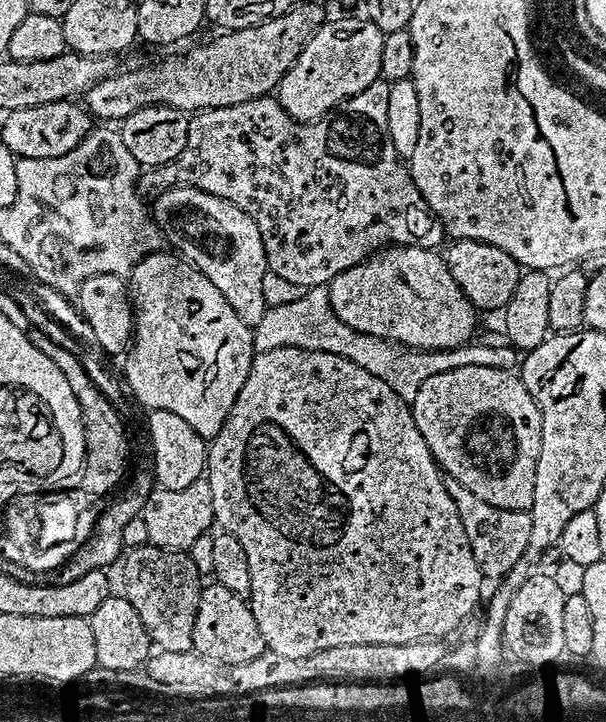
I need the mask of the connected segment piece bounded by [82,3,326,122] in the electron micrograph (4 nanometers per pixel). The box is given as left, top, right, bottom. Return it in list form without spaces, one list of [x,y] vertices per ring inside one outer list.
[[[304,4],[292,8],[289,12],[284,12],[280,16],[275,16],[273,20],[265,20],[262,24],[257,24],[255,28],[237,28],[235,30],[225,31],[223,34],[216,34],[209,44],[200,44],[197,48],[189,50],[185,56],[168,56],[165,60],[160,60],[157,64],[144,64],[141,68],[132,68],[129,72],[120,72],[117,74],[109,74],[105,80],[100,80],[94,85],[91,90],[84,93],[82,97],[82,104],[88,109],[88,115],[95,118],[100,122],[121,122],[128,115],[134,114],[135,111],[142,110],[144,107],[174,107],[178,111],[182,111],[187,114],[195,114],[200,112],[203,108],[217,108],[218,106],[234,106],[238,102],[250,102],[250,98],[258,98],[259,96],[269,95],[279,85],[280,79],[286,75],[290,70],[292,63],[298,58],[298,54],[304,48],[304,43],[309,40],[313,32],[325,23],[326,15],[316,4]]]

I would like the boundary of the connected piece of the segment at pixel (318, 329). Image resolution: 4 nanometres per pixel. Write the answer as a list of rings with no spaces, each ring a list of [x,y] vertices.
[[[327,287],[309,288],[296,295],[300,296],[285,304],[265,307],[262,320],[251,325],[252,344],[256,352],[275,348],[305,348],[341,356],[362,366],[362,370],[382,378],[382,382],[386,382],[386,386],[390,386],[390,390],[394,390],[394,394],[398,394],[405,402],[410,402],[414,394],[418,394],[418,386],[422,386],[426,378],[434,378],[434,374],[458,370],[458,366],[490,366],[512,370],[518,364],[517,349],[490,349],[484,342],[469,342],[459,348],[439,350],[405,348],[403,344],[396,344],[392,340],[383,340],[354,330],[346,326],[346,322],[336,319],[332,303],[328,301]]]

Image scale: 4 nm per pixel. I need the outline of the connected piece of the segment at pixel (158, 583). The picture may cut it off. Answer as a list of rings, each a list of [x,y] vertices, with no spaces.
[[[147,543],[143,548],[131,549],[123,557],[123,564],[123,595],[128,597],[130,606],[134,606],[134,610],[138,610],[138,618],[142,618],[142,626],[146,626],[149,641],[161,652],[193,651],[194,618],[198,614],[202,577],[194,566],[192,556],[188,552],[171,552],[165,548],[155,548],[152,544]]]

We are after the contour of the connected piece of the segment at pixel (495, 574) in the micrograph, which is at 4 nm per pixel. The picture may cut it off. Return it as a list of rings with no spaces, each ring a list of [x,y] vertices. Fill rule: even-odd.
[[[445,479],[444,485],[450,498],[454,498],[454,506],[458,510],[458,518],[462,518],[462,530],[466,530],[474,562],[478,562],[478,570],[485,581],[499,581],[514,566],[514,562],[522,558],[530,542],[531,511],[502,510],[498,506],[490,506],[490,502],[482,502],[482,498],[477,498],[457,480]]]

